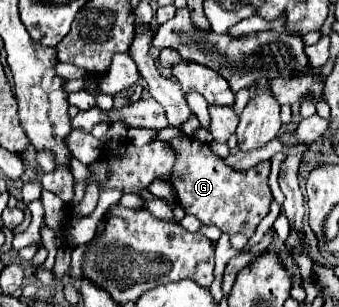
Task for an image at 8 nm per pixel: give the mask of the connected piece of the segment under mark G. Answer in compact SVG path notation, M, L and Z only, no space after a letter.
M175 137L169 139L169 145L173 145L173 151L177 153L177 161L173 165L173 173L169 173L169 177L161 177L161 181L171 185L175 199L181 203L185 213L193 213L201 223L213 223L225 233L243 233L245 237L253 237L255 227L269 213L269 205L273 201L267 185L269 161L239 173L217 157L207 143L201 143L195 137Z

